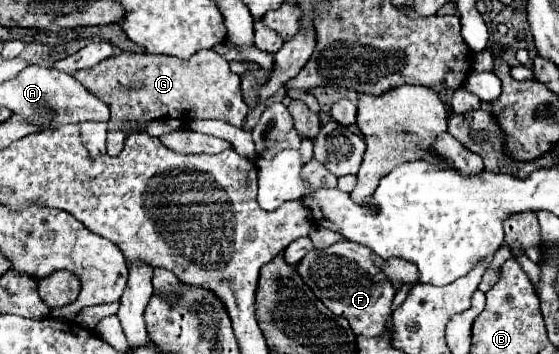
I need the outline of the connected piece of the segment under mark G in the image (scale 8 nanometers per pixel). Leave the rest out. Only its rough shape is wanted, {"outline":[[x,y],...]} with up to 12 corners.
{"outline":[[214,50],[122,52],[72,74],[122,122],[242,126],[240,76]]}

